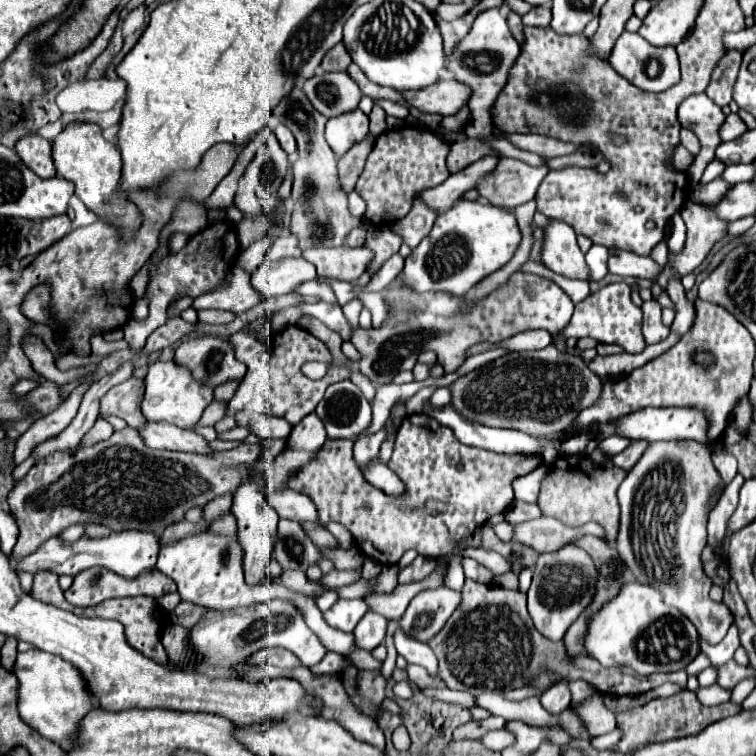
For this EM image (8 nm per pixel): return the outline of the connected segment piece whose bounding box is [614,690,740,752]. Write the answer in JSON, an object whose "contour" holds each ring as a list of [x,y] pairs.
{"contour":[[[680,690],[678,694],[674,694],[670,698],[656,698],[656,700],[650,700],[648,704],[640,706],[640,708],[628,712],[628,714],[618,714],[618,726],[624,730],[624,736],[622,736],[622,740],[618,742],[618,746],[614,750],[628,752],[628,750],[634,750],[642,742],[664,742],[664,740],[672,740],[672,738],[682,738],[682,736],[688,736],[688,734],[696,734],[704,726],[708,726],[708,724],[712,724],[716,720],[722,720],[726,716],[732,716],[738,710],[740,708],[734,706],[732,702],[706,708],[706,706],[702,706],[698,702],[698,698],[696,698],[694,692]]]}

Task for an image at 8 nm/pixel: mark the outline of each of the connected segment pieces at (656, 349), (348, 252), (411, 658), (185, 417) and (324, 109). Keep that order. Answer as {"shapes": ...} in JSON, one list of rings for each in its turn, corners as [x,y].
{"shapes":[[[[670,332],[670,336],[668,336],[666,340],[662,340],[662,342],[658,342],[658,344],[652,344],[652,346],[646,346],[644,352],[640,352],[640,354],[628,354],[628,352],[624,352],[624,354],[614,354],[614,356],[596,356],[588,366],[590,366],[590,370],[592,370],[594,374],[598,374],[602,380],[606,380],[606,378],[616,378],[616,376],[622,376],[622,374],[626,376],[626,374],[630,374],[632,370],[636,370],[636,368],[644,366],[646,362],[654,360],[656,356],[664,354],[664,352],[666,352],[668,348],[672,348],[678,340],[680,340],[680,336],[674,334],[674,332]]],[[[360,246],[360,248],[306,248],[302,256],[308,258],[316,266],[320,276],[356,282],[358,276],[372,262],[374,252],[366,246]]],[[[398,628],[398,630],[394,632],[394,646],[396,646],[398,654],[408,660],[408,664],[420,664],[420,666],[424,666],[430,674],[436,674],[436,670],[438,670],[438,660],[436,660],[434,652],[430,650],[428,644],[412,638],[412,636],[406,634],[402,628]]],[[[154,362],[148,368],[148,376],[144,380],[146,394],[142,400],[142,414],[148,422],[168,422],[178,428],[192,428],[204,412],[204,408],[212,402],[212,390],[200,386],[200,382],[192,380],[188,370],[176,366],[174,362]]],[[[318,72],[304,82],[302,90],[326,118],[354,110],[360,102],[360,88],[348,72]]]]}

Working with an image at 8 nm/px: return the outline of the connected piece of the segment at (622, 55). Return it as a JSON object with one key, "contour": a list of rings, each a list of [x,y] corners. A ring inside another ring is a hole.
{"contour":[[[622,32],[622,36],[618,38],[608,62],[612,64],[612,68],[624,76],[628,82],[632,82],[634,86],[638,86],[640,90],[648,90],[648,92],[662,92],[668,90],[670,86],[674,86],[680,80],[680,68],[678,68],[678,54],[676,48],[666,46],[666,48],[656,48],[650,46],[640,34],[632,34],[632,32]]]}

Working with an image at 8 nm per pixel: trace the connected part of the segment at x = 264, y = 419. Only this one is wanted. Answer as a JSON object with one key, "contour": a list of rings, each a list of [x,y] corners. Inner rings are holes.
{"contour":[[[254,414],[250,420],[250,430],[266,440],[286,438],[290,434],[290,428],[292,426],[288,422],[284,422],[278,416],[270,416],[270,414]]]}

